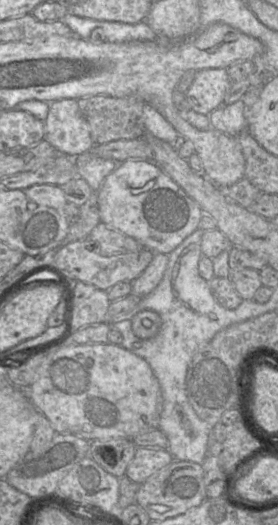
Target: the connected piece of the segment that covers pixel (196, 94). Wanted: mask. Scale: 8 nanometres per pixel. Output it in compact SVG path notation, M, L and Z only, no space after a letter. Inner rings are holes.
M227 69L198 70L185 92L187 109L209 115L224 104L224 98L232 85Z

